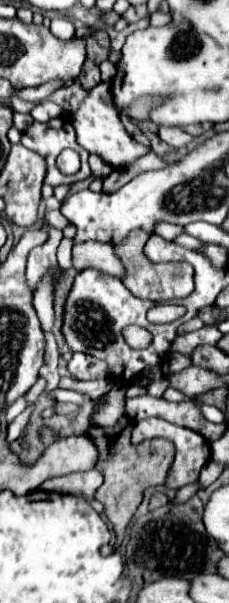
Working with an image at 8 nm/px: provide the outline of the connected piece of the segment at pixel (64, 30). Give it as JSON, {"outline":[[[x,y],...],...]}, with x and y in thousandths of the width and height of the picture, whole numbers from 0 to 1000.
{"outline":[[[231,30],[223,33],[223,53],[266,66],[301,66],[328,60],[328,43],[319,43],[319,36],[301,36],[284,30]]]}

